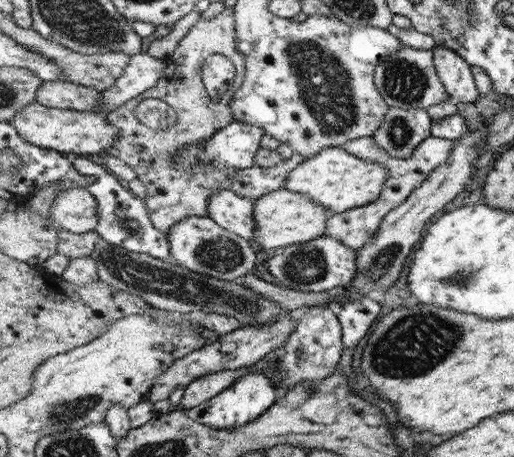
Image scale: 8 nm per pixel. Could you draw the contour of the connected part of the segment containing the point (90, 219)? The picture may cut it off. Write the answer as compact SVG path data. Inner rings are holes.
M86 188L68 189L58 193L48 216L58 229L74 234L94 231L100 222L96 197Z

